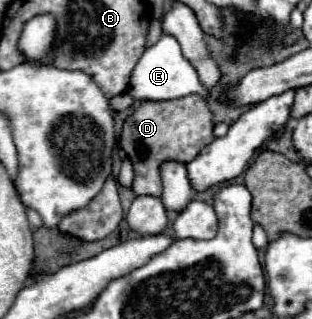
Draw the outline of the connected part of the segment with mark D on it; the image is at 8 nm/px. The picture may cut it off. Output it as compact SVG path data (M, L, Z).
M186 95L170 101L140 101L132 107L132 113L124 119L120 133L120 147L132 161L134 195L162 195L162 179L160 167L166 161L186 163L192 161L202 147L206 147L214 135L214 119L212 111L204 97Z

